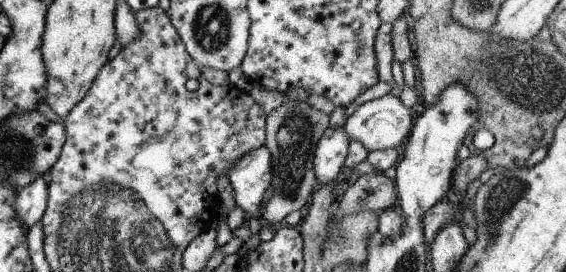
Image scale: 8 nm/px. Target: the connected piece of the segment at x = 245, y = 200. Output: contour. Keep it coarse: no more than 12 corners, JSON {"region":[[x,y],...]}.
{"region":[[263,145],[229,164],[235,207],[261,217],[272,178]]}

